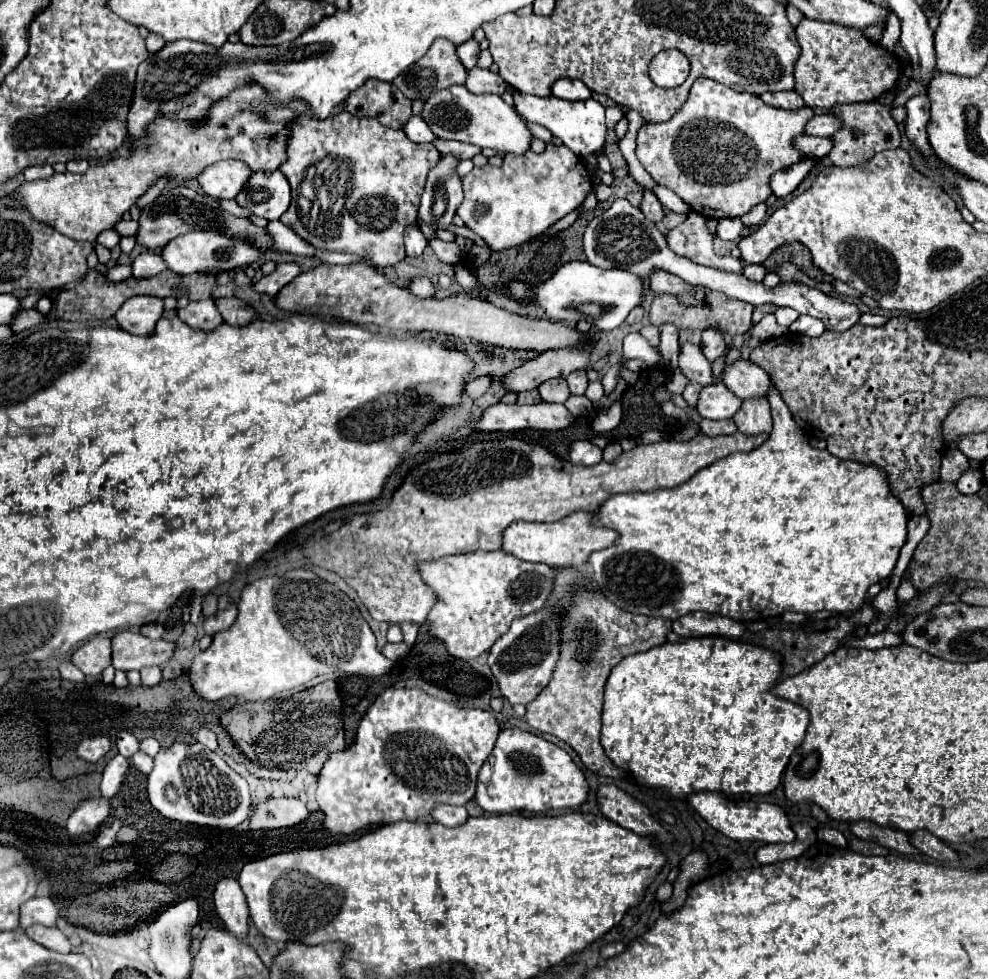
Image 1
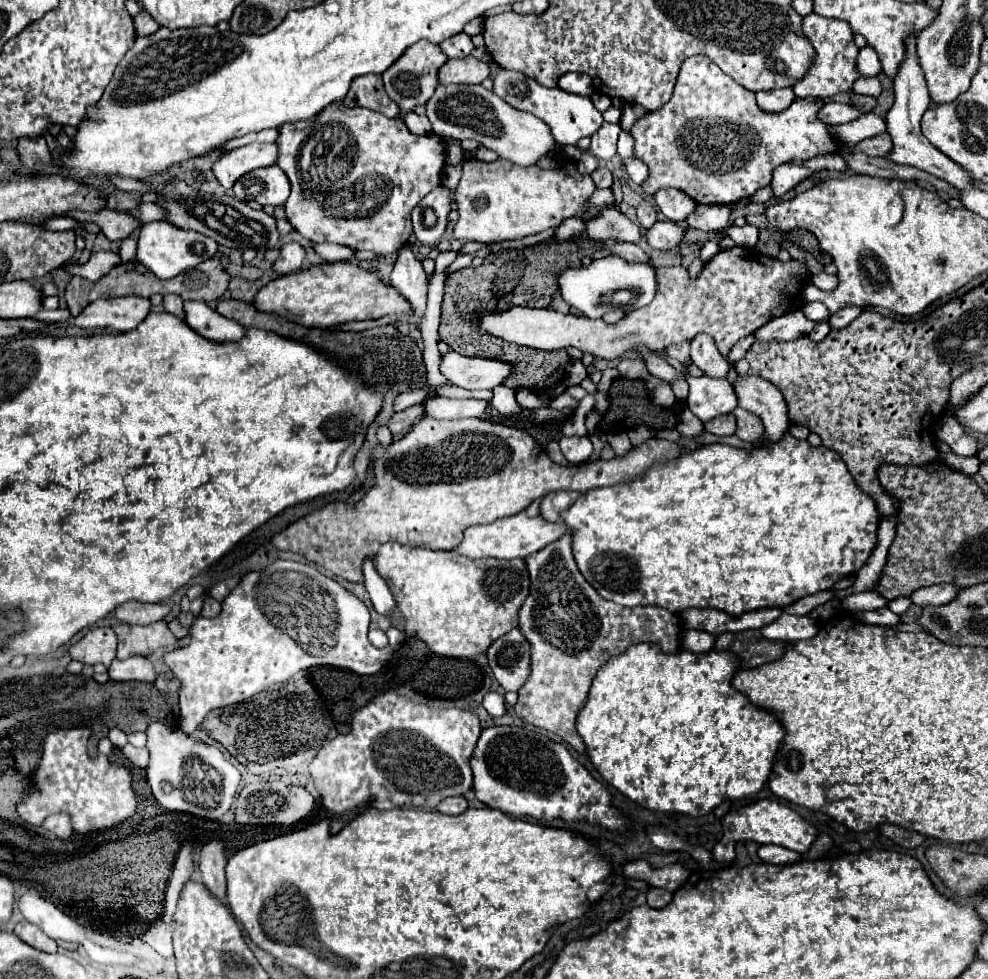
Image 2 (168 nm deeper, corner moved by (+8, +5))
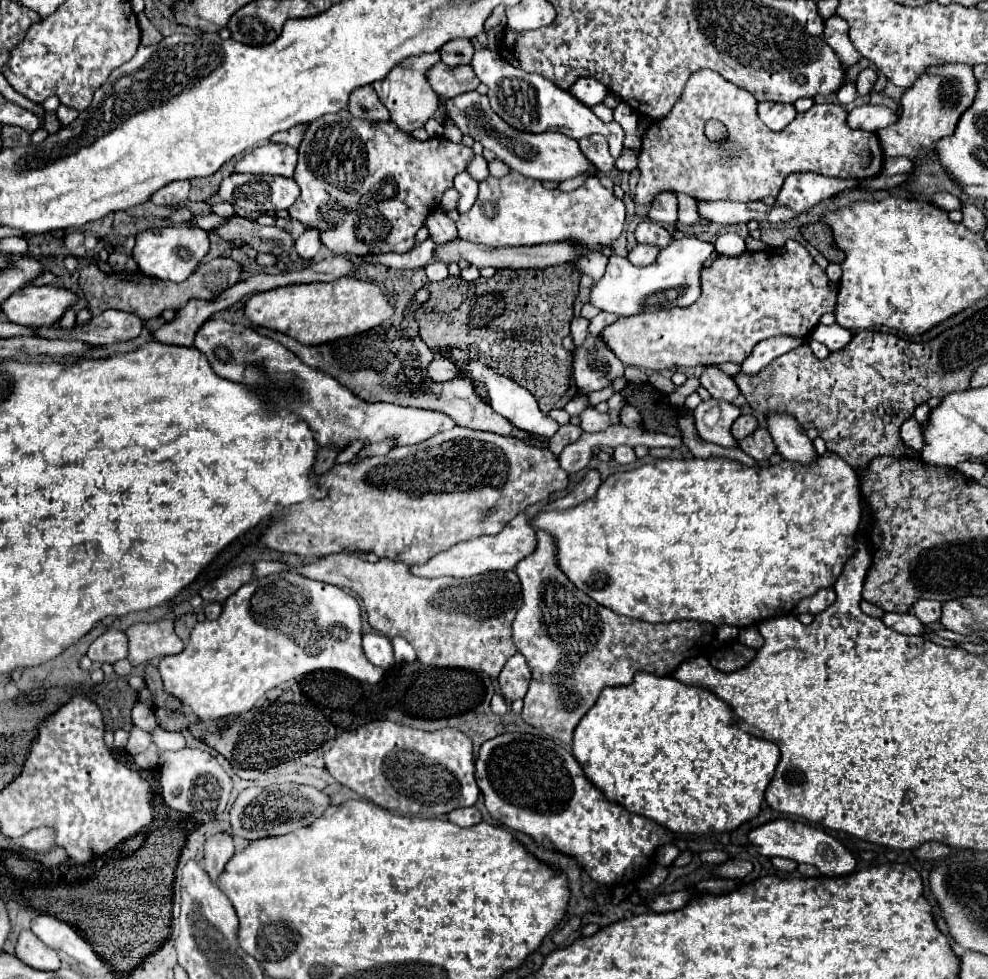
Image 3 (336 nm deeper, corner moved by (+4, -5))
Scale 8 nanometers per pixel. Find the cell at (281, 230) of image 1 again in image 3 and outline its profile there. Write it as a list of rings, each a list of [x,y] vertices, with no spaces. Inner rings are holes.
[[[161,227],[161,229],[143,231],[141,235],[137,235],[133,259],[143,273],[161,281],[181,283],[197,269],[197,265],[207,253],[209,253],[207,231],[191,229],[191,227]]]

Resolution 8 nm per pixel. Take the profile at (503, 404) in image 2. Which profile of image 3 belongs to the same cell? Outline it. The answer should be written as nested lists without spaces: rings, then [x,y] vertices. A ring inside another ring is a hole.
[[[469,359],[465,363],[465,377],[469,377],[471,381],[479,381],[485,389],[487,389],[487,395],[489,395],[489,405],[493,407],[495,413],[499,413],[501,417],[505,417],[509,423],[513,423],[515,427],[519,427],[521,431],[525,433],[531,433],[531,435],[539,435],[539,437],[545,437],[545,439],[551,439],[557,431],[559,431],[559,423],[553,421],[551,417],[543,415],[541,409],[537,407],[537,401],[535,397],[521,385],[517,385],[515,381],[495,373],[493,369],[485,367],[483,363],[479,363],[477,359]]]

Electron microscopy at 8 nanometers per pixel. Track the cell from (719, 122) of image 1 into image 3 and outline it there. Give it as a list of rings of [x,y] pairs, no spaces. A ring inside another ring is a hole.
[[[699,69],[689,77],[683,95],[673,105],[671,113],[653,121],[643,135],[637,167],[641,177],[635,187],[635,203],[649,205],[663,191],[685,193],[697,201],[761,201],[765,197],[777,197],[785,177],[793,171],[813,171],[841,179],[867,179],[879,175],[883,167],[883,151],[879,147],[877,133],[851,129],[845,119],[847,111],[841,105],[825,103],[799,113],[793,123],[779,133],[769,131],[757,115],[757,99],[751,93],[725,81],[711,69]],[[711,119],[725,125],[725,143],[707,139],[705,123]]]

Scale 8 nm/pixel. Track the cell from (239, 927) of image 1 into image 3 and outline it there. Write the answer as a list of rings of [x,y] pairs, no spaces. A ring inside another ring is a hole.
[[[219,833],[219,835],[213,835],[211,839],[207,839],[205,857],[203,857],[201,865],[203,865],[205,873],[211,877],[211,881],[219,879],[223,867],[229,863],[233,853],[235,853],[235,849],[233,849],[231,835]]]

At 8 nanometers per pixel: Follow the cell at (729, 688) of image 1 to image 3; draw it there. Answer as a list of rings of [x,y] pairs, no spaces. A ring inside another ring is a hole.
[[[639,671],[629,685],[601,691],[597,703],[575,727],[573,755],[589,781],[593,781],[607,799],[615,799],[631,813],[653,819],[675,833],[695,835],[731,831],[757,817],[765,789],[781,759],[779,747],[773,741],[743,731],[731,707],[713,691],[647,671]]]

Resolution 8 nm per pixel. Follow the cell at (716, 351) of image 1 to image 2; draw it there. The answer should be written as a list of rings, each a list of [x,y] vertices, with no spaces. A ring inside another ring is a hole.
[[[705,333],[691,341],[691,359],[703,371],[703,375],[713,379],[725,379],[729,373],[727,359],[717,351],[713,339]]]

